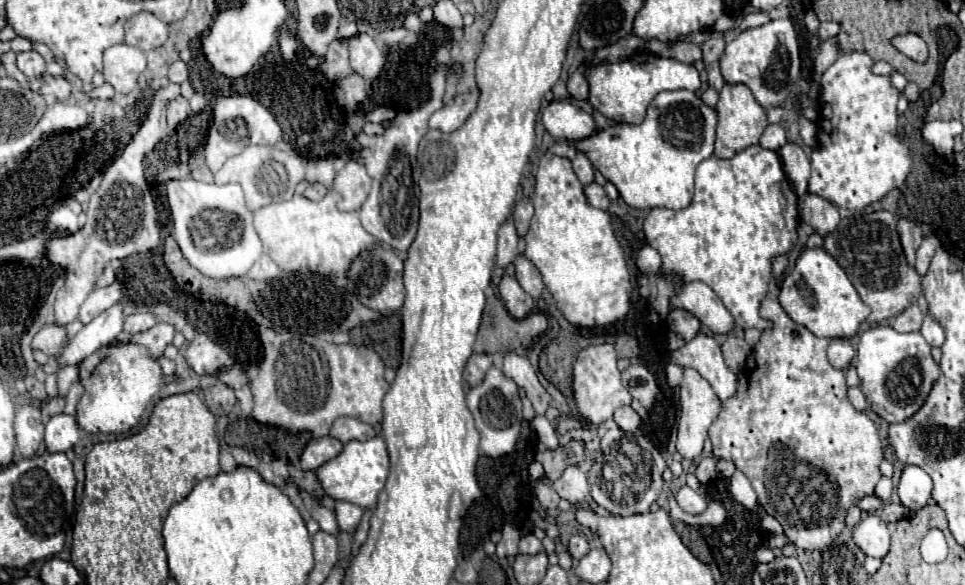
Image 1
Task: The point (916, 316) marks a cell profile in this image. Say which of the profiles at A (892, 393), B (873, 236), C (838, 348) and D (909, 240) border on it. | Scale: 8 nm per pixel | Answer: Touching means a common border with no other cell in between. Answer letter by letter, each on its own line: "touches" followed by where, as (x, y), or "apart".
A: touches (901, 331)
B: touches (905, 307)
C: apart
D: apart

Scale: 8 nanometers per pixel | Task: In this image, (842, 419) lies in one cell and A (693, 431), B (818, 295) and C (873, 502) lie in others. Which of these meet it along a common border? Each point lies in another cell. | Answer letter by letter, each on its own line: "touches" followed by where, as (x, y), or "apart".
A: touches (714, 418)
B: touches (795, 321)
C: touches (864, 496)

